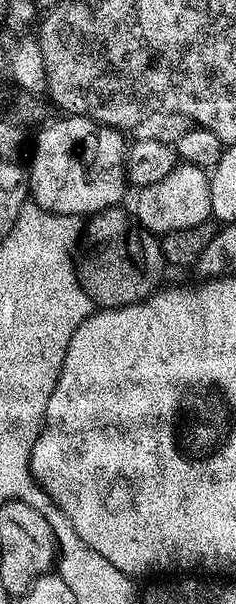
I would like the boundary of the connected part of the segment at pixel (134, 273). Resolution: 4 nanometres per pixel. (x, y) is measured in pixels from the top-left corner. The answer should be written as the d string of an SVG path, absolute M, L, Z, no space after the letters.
M113 208L91 215L86 222L86 233L82 238L84 263L79 263L78 277L82 289L100 308L132 306L135 302L144 301L161 285L160 269L165 269L166 263L160 250L160 242L152 240L148 250L141 252L139 266L132 259L132 246L128 243L128 218L130 222L129 211L127 214L124 208Z

